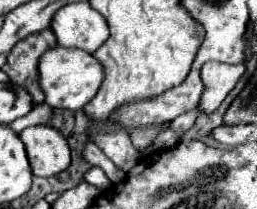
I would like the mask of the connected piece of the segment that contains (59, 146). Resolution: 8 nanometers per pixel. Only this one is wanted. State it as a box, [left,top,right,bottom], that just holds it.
[20,126,70,176]

